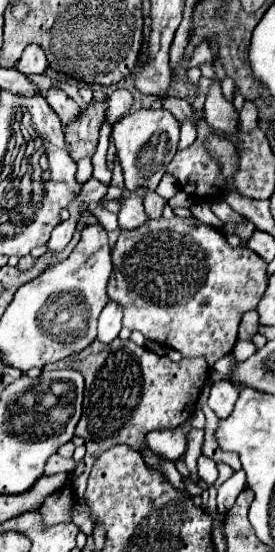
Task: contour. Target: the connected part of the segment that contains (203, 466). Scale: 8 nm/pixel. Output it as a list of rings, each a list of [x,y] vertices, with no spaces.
[[[204,455],[198,457],[198,477],[206,483],[206,485],[214,485],[214,481],[218,479],[218,469],[216,463]]]

